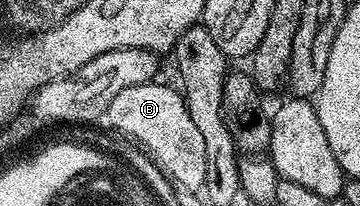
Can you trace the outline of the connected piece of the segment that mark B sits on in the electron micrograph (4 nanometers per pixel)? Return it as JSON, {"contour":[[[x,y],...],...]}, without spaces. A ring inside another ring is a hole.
{"contour":[[[160,81],[145,85],[129,85],[108,101],[108,111],[115,124],[132,131],[131,137],[157,166],[171,170],[182,188],[203,188],[205,185],[205,140],[189,117],[182,94]]]}

